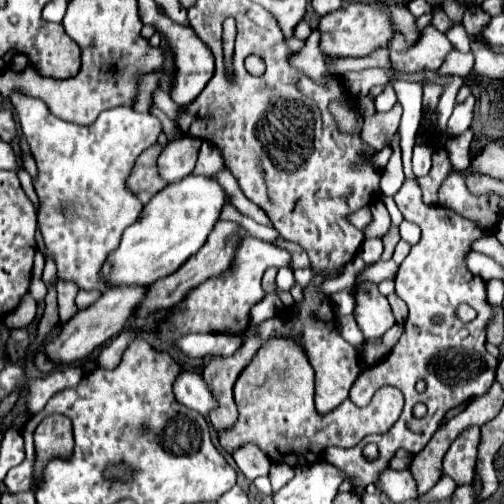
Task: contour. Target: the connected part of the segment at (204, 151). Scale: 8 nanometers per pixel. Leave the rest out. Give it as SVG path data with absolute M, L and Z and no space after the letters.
M203 141L193 174L213 176L223 167L224 161L218 148L211 142Z

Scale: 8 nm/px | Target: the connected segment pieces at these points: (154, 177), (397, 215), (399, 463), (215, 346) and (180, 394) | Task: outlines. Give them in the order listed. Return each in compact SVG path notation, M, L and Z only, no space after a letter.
M153 144L147 152L143 152L127 180L127 186L139 196L139 200L143 204L147 204L159 190L163 190L167 186L165 180L161 180L159 172L157 172L157 158L163 152L165 146L161 144Z
M381 198L383 200L383 204L387 206L387 210L389 210L389 214L391 214L391 224L395 224L395 226L399 226L401 222L403 222L403 214L399 212L399 208L397 208L397 204L395 204L395 200L393 198Z
M399 449L395 456L391 459L390 468L394 470L403 470L408 468L409 464L413 460L414 456L405 450Z
M185 334L177 338L177 346L191 358L229 356L243 340L229 334Z
M183 372L179 376L179 380L175 382L175 390L173 392L175 392L175 398L183 406L199 412L203 418L209 418L209 412L219 406L215 396L207 388L205 380L195 372Z

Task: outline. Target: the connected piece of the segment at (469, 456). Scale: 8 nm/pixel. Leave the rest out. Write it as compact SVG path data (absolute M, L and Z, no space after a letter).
M479 428L465 430L449 448L443 458L443 472L457 484L471 484L475 472L475 458L479 446Z

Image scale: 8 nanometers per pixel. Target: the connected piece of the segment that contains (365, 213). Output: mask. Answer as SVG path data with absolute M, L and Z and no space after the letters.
M361 208L359 212L353 212L351 218L349 218L349 222L351 222L355 228L365 230L367 224L371 222L371 212L369 212L369 208Z

